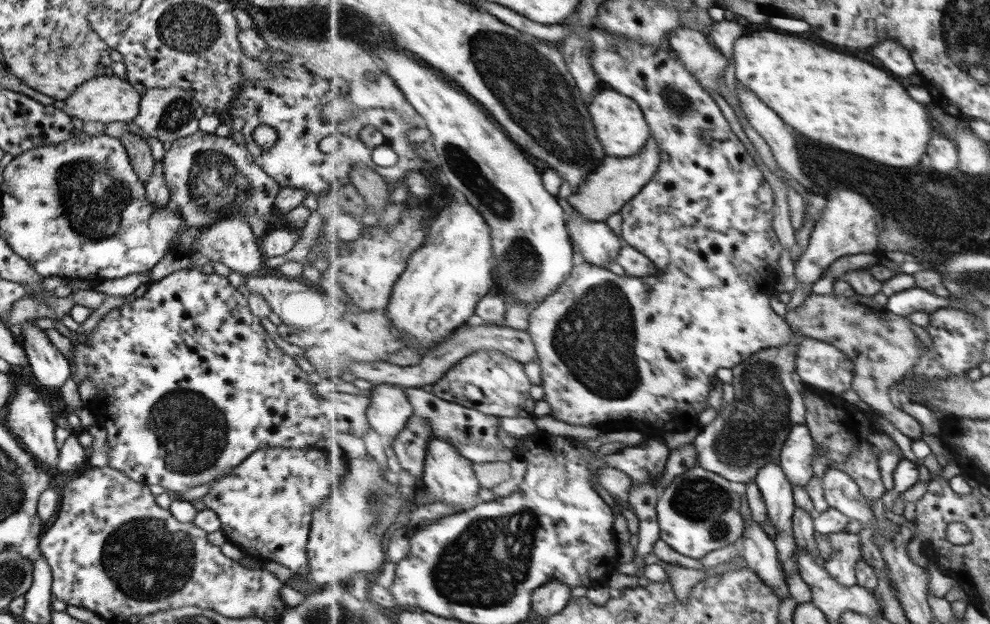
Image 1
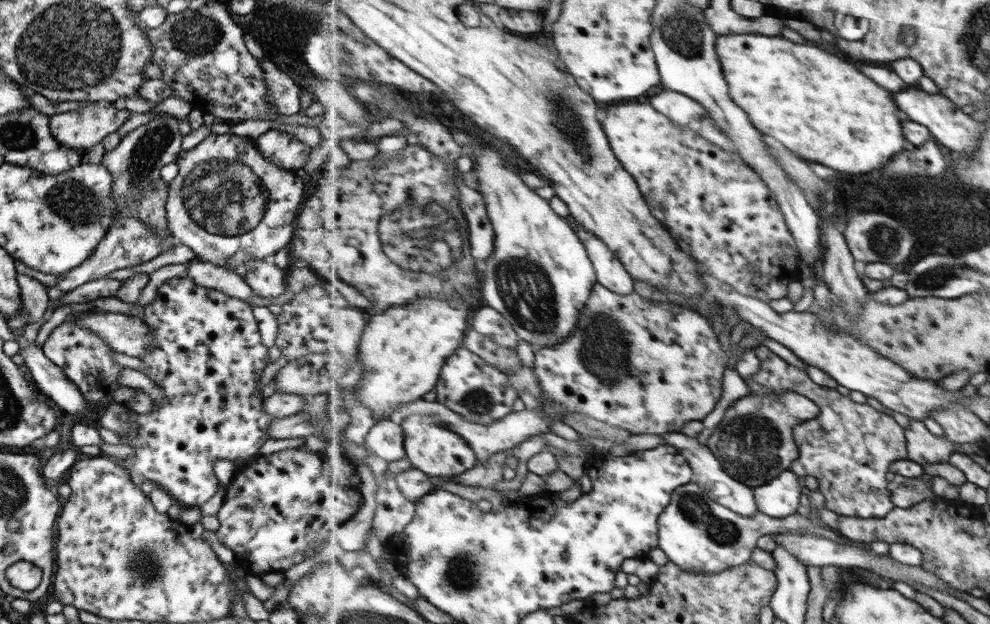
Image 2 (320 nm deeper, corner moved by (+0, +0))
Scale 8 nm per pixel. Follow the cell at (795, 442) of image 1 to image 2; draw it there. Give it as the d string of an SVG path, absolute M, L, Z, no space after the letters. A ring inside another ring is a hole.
M791 470L755 489L758 509L773 518L785 518L802 510L803 478Z

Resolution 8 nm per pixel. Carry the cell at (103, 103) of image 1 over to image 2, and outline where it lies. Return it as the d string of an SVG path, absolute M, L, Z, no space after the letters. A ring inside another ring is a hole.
M97 102L97 105L87 105L81 110L69 110L61 113L55 113L48 118L48 131L51 137L57 140L59 145L67 148L77 148L85 152L89 151L108 134L115 133L117 128L121 126L127 117L132 113L124 107L120 106L120 102L114 102L114 106L106 102Z

